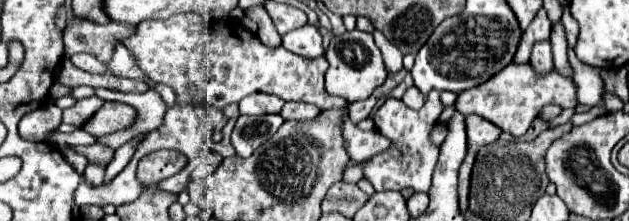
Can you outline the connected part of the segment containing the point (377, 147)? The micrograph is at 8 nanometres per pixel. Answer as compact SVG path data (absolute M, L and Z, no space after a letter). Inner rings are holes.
M345 114L345 130L343 130L343 140L347 142L347 154L355 162L363 162L373 158L375 154L383 152L389 146L389 140L381 136L377 130L363 132L359 130L349 116Z

